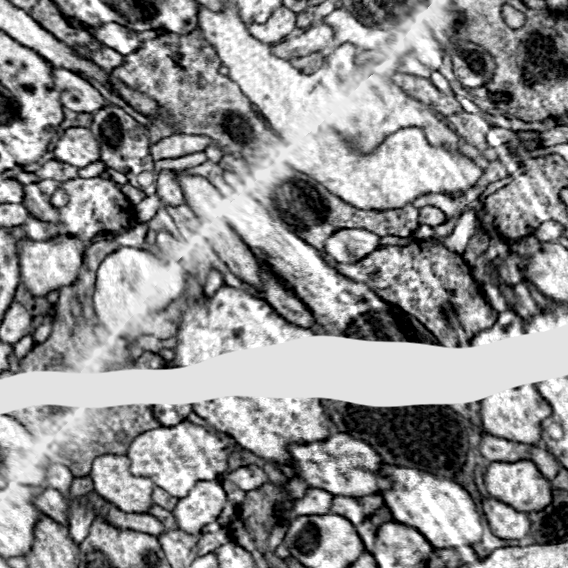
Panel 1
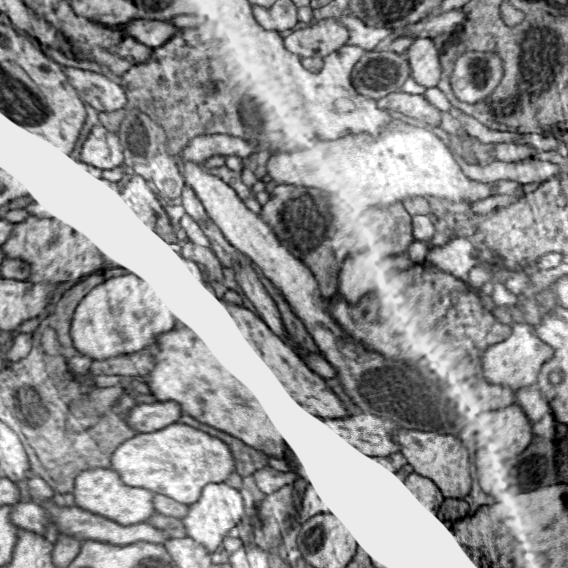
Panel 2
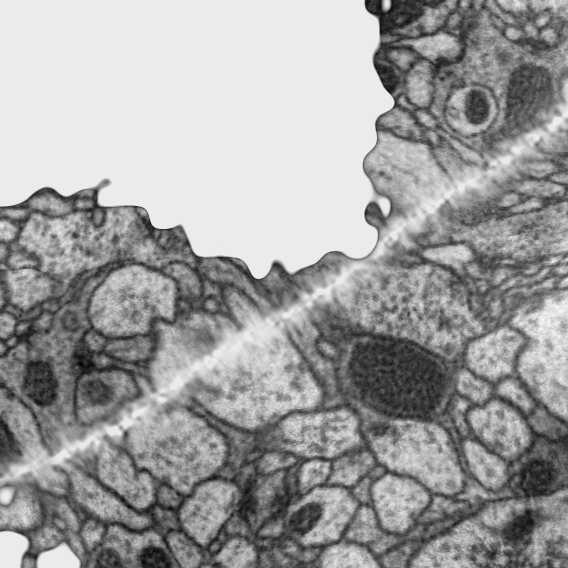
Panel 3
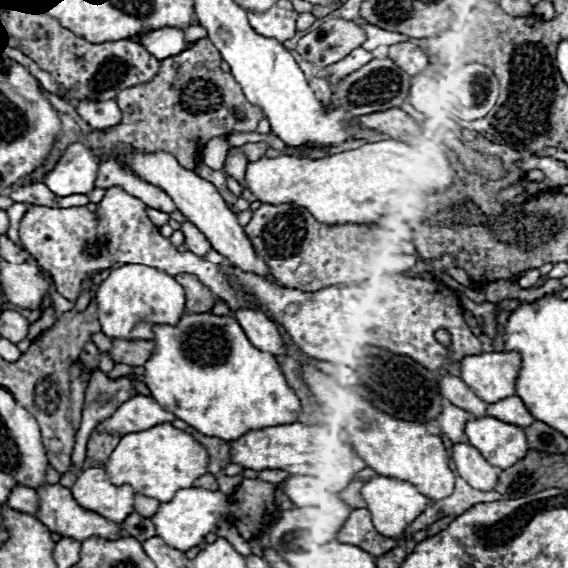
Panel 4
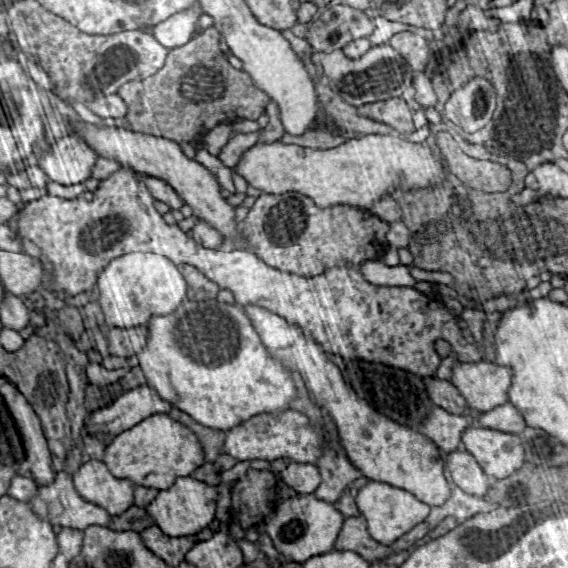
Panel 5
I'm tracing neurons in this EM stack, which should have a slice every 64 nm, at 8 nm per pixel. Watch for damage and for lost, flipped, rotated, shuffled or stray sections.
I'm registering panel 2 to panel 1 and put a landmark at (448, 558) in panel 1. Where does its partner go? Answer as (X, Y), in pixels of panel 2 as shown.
(451, 511)

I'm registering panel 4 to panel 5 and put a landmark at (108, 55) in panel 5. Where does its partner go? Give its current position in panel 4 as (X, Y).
(106, 65)

